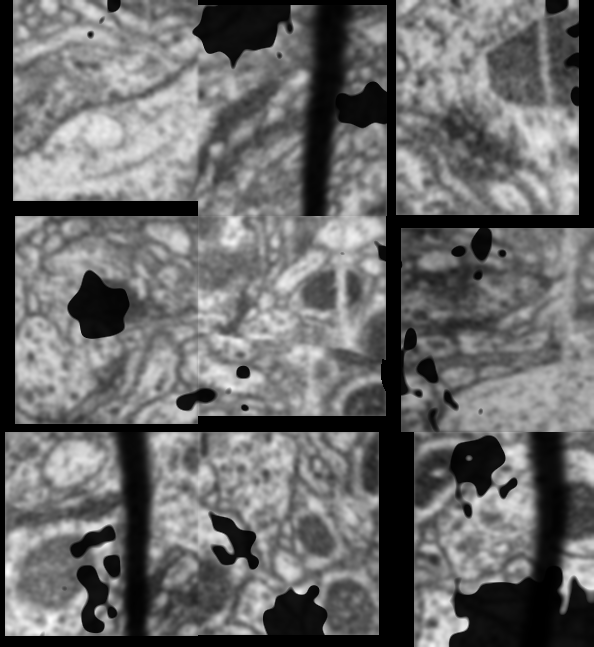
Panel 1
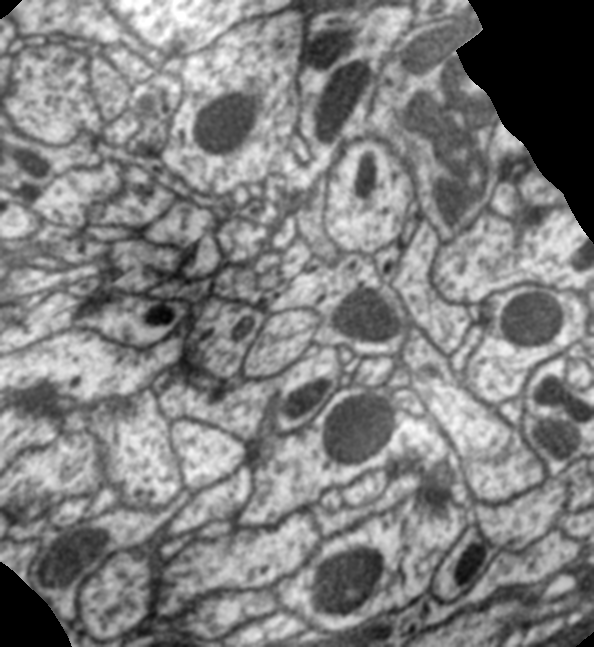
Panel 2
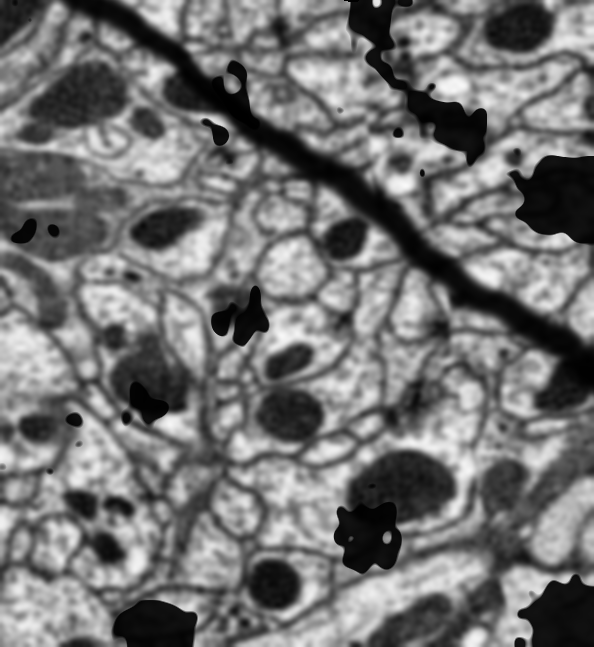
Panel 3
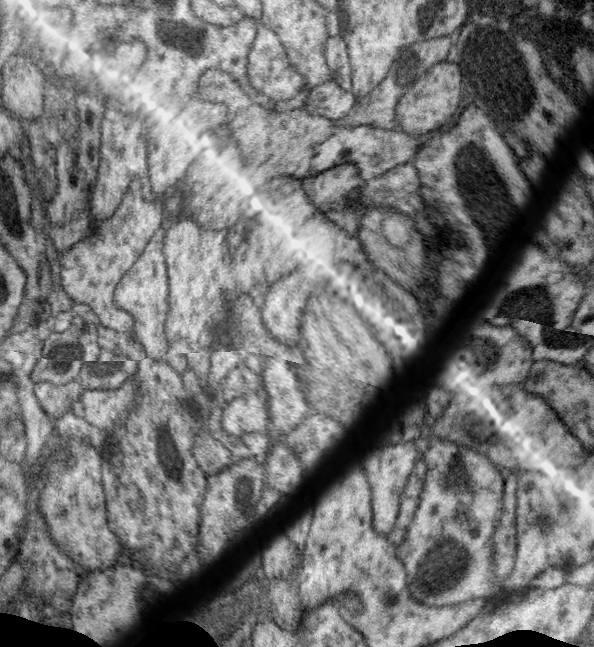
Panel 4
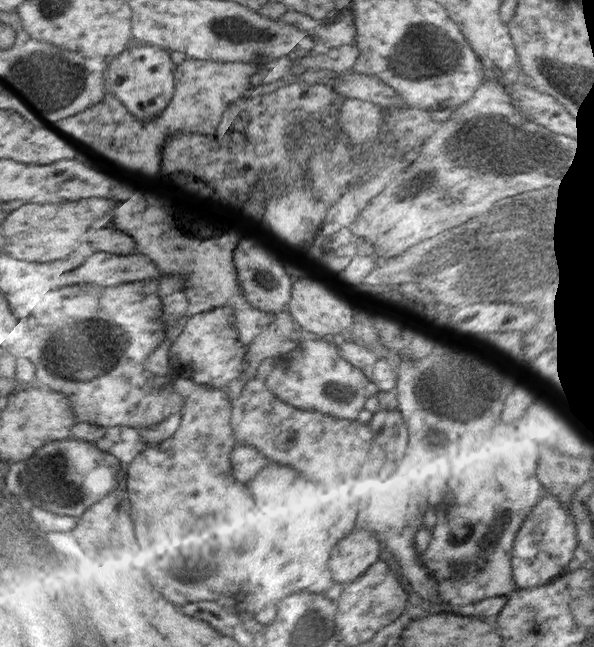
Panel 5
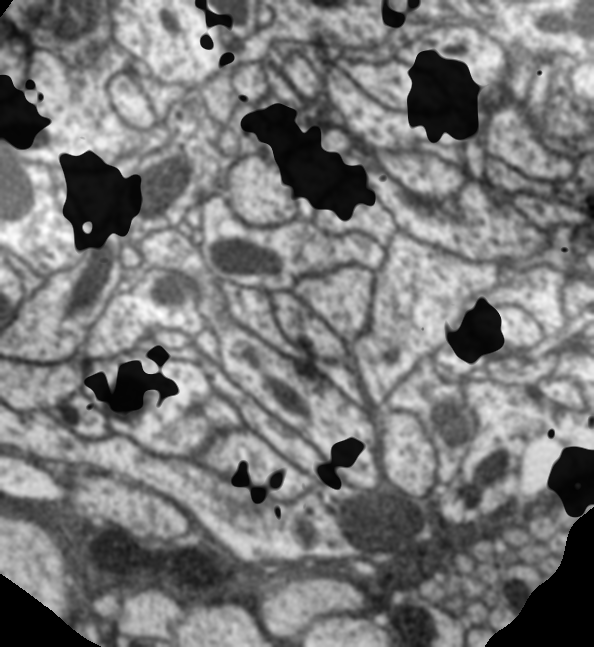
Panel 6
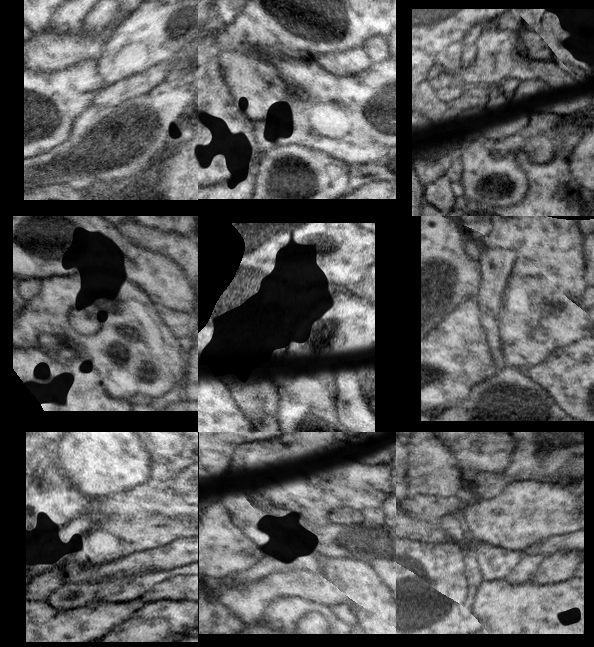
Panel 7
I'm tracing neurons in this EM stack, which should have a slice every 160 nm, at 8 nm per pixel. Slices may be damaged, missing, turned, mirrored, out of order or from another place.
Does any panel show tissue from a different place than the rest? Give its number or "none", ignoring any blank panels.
1

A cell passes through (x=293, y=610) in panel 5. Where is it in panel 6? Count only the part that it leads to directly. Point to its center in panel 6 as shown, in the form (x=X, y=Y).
(x=77, y=413)

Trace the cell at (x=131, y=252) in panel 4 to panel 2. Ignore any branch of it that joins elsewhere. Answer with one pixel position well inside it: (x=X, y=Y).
(x=146, y=197)

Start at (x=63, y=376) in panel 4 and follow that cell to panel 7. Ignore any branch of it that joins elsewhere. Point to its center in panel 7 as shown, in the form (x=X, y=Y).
(x=432, y=470)

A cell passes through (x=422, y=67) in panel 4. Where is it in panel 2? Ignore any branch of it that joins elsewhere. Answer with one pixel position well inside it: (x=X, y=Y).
(x=67, y=559)

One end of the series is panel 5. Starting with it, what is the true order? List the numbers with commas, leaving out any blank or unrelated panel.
5, 3, 7, 2, 6, 4

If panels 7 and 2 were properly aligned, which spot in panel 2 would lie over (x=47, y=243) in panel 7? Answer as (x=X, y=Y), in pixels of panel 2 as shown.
(x=541, y=318)

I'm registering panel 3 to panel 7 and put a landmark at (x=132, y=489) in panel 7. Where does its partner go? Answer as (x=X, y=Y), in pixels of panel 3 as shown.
(x=510, y=6)

